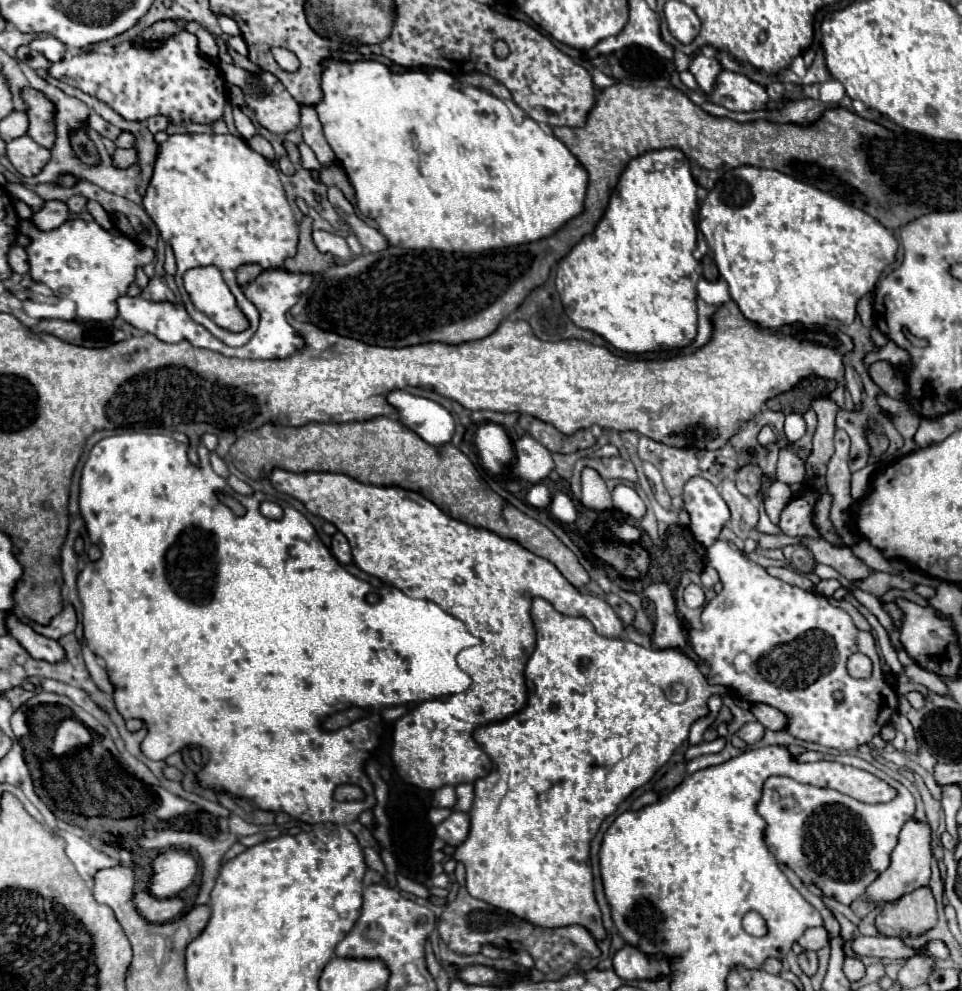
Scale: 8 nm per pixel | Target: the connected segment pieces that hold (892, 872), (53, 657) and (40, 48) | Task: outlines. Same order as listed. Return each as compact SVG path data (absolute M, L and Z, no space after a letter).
M908 820L898 836L898 844L892 852L892 864L868 886L866 898L874 902L892 902L902 894L926 886L930 882L930 862L932 862L932 830L926 820Z
M12 616L10 622L6 622L6 628L28 650L28 654L32 658L42 658L50 664L66 660L66 650L56 640L50 640L50 638L34 632L28 624L20 622L18 616Z
M46 36L46 38L36 38L36 40L32 40L30 44L28 44L32 50L36 50L36 52L40 52L40 54L44 54L50 62L56 62L56 60L60 60L62 56L64 56L64 50L66 50L66 46L58 40L58 38L54 38L54 36Z

